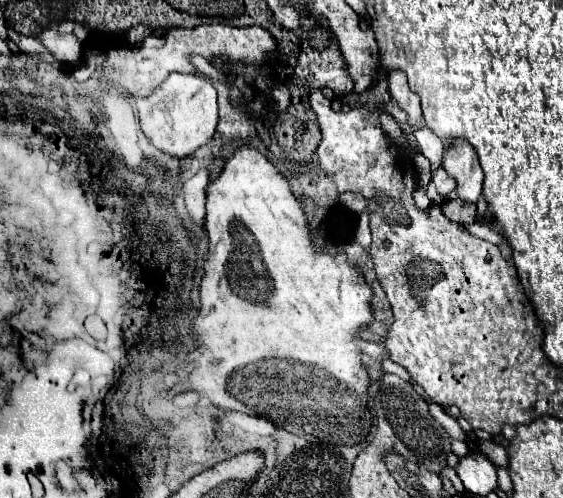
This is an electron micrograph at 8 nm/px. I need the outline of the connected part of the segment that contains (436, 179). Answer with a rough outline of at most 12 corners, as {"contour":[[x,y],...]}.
{"contour":[[444,168],[432,176],[438,194],[454,190],[454,178]]}

